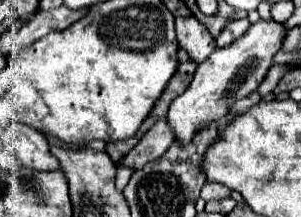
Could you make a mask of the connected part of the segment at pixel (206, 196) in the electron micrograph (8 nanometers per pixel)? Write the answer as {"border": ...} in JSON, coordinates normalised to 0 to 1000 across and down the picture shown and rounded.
{"border":[[[684,843],[671,862],[671,917],[678,926],[698,926],[698,917],[744,917],[744,908],[764,908],[764,871],[731,853],[731,843]]]}

